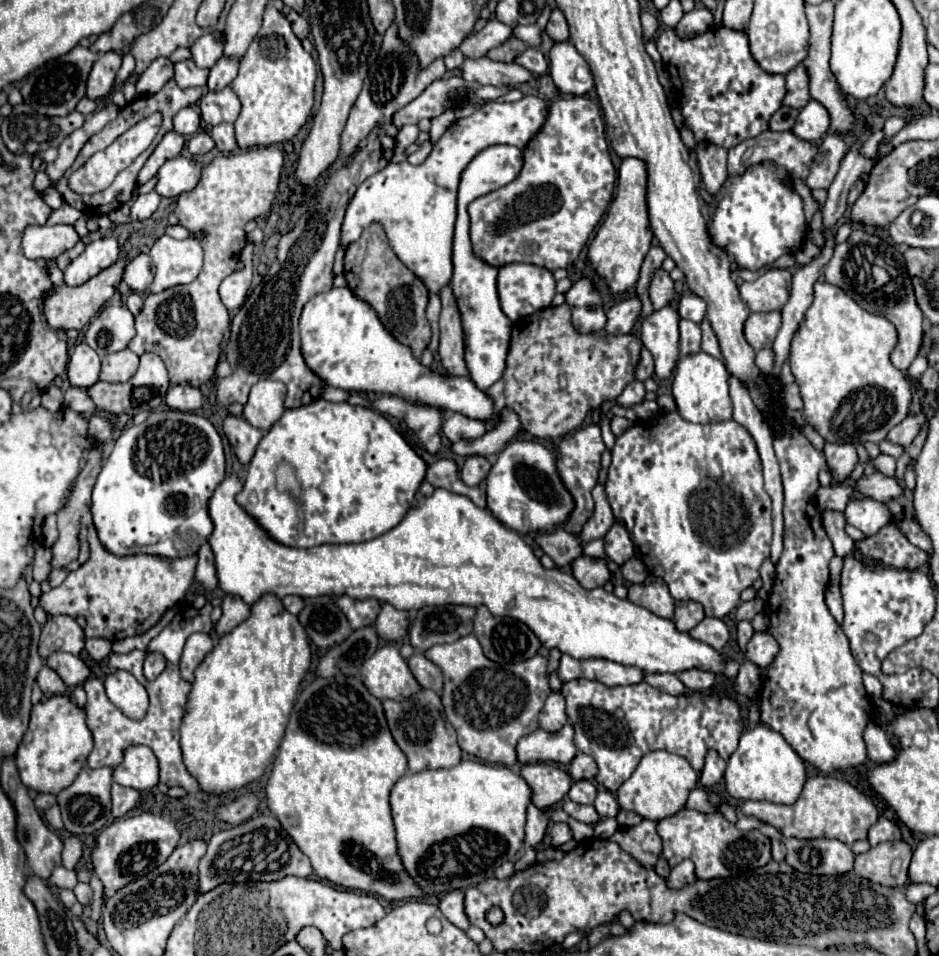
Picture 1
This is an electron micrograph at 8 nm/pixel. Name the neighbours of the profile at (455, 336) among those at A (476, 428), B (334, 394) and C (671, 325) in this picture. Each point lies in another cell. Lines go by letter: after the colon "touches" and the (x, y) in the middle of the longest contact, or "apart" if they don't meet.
A: apart
B: apart
C: apart

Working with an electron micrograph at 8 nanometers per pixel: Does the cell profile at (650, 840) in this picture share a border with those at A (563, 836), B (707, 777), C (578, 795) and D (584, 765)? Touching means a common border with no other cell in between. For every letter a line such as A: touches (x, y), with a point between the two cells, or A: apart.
A: apart
B: apart
C: apart
D: apart

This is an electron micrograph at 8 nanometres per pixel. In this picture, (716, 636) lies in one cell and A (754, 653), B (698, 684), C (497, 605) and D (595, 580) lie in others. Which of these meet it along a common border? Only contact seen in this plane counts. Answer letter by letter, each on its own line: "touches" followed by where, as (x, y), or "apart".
A: apart
B: apart
C: touches (705, 643)
D: apart

